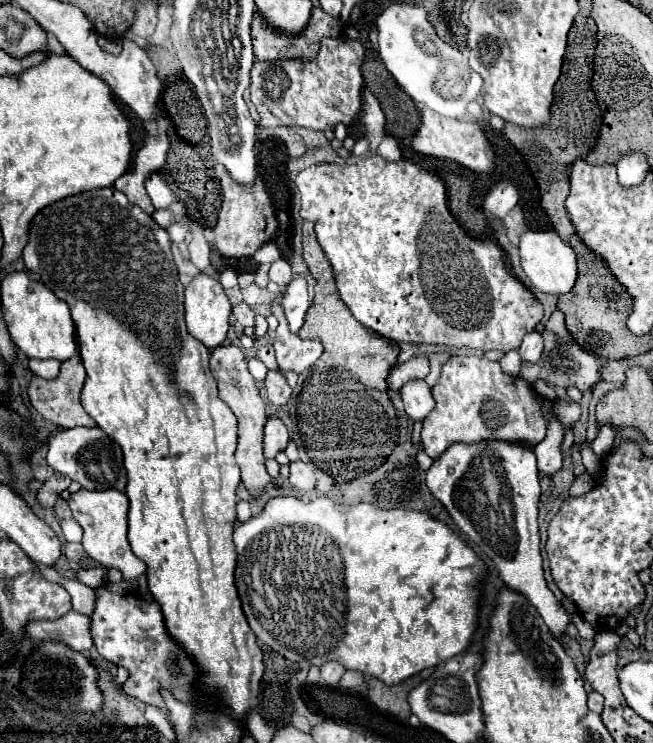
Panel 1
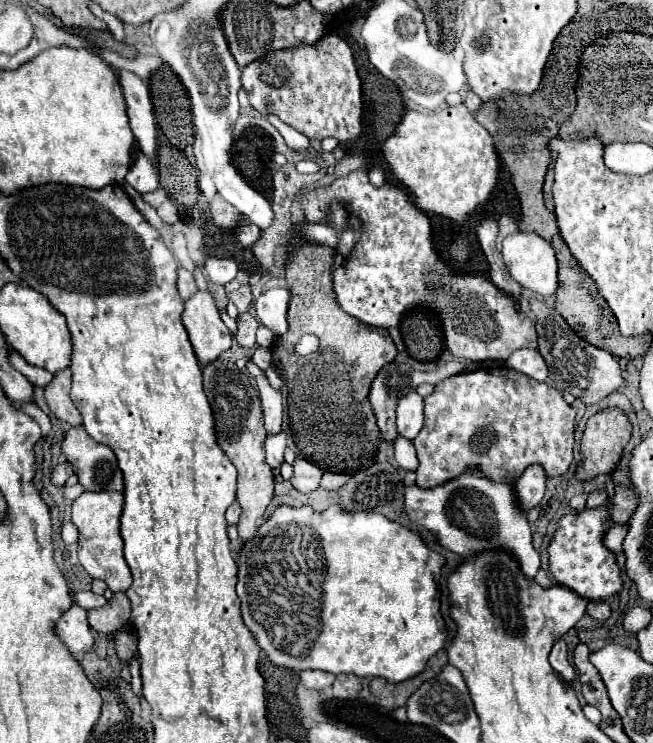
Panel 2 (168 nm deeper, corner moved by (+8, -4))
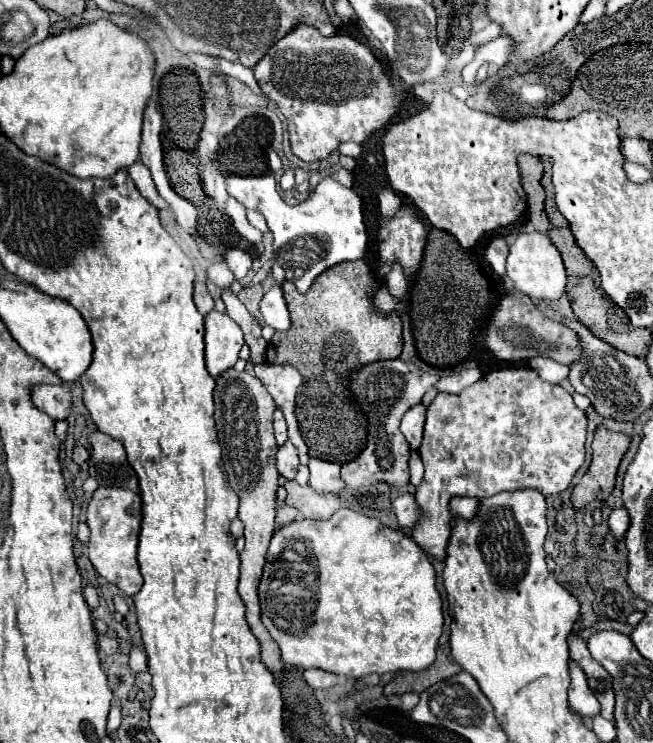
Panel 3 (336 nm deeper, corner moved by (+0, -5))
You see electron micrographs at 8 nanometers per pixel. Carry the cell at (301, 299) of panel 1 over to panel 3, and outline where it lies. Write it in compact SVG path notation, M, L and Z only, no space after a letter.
M274 285L268 293L264 293L260 301L260 313L264 323L276 331L288 331L290 327L290 313L286 309L286 301L282 297L282 287Z

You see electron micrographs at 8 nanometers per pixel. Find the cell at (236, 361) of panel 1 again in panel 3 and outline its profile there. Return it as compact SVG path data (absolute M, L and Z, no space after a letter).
M234 369L226 371L216 379L214 403L216 403L214 419L218 429L218 441L222 447L222 463L228 475L228 483L240 499L238 517L244 523L244 537L246 537L246 547L240 553L242 565L240 565L238 593L246 605L246 621L250 625L250 631L260 643L262 663L274 675L276 683L280 683L284 663L280 659L280 649L276 647L274 639L270 637L270 633L260 621L260 601L258 601L258 583L262 577L262 567L266 563L268 545L274 535L276 489L278 489L278 477L280 477L276 471L278 445L272 433L272 415L276 411L276 405L268 395L268 391L264 391L264 385L260 383L258 377L252 377L246 371L238 373Z

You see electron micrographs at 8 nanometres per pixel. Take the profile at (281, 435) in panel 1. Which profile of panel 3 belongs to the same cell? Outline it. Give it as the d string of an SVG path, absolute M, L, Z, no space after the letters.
M288 441L286 445L282 445L278 449L278 455L276 455L276 467L278 467L278 473L284 477L284 479L294 479L296 477L296 471L298 471L298 455L296 455L296 447Z

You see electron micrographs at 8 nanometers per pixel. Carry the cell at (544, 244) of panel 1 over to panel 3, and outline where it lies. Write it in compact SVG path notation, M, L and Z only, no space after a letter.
M542 231L520 233L516 243L510 247L510 255L506 261L506 277L512 281L514 289L526 293L530 299L556 301L562 297L566 287L566 271L558 249L552 245L550 237Z

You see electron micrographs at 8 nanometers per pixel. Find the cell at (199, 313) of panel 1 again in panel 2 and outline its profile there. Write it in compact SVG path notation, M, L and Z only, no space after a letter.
M198 290L188 302L184 302L182 324L190 336L200 364L216 360L230 348L232 336L220 318L220 310L210 292Z

